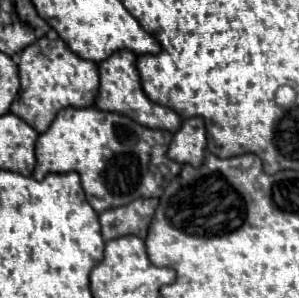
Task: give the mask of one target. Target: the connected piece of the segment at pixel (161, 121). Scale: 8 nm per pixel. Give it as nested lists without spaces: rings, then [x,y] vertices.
[[[124,49],[124,51],[118,51],[116,55],[110,55],[106,61],[102,61],[98,65],[98,71],[100,71],[100,89],[98,89],[98,99],[96,99],[98,109],[128,115],[136,123],[140,123],[144,127],[152,127],[152,129],[166,129],[172,133],[176,133],[180,129],[182,119],[178,117],[178,113],[174,109],[158,105],[146,97],[146,93],[142,89],[140,73],[136,69],[136,55],[132,51]]]

